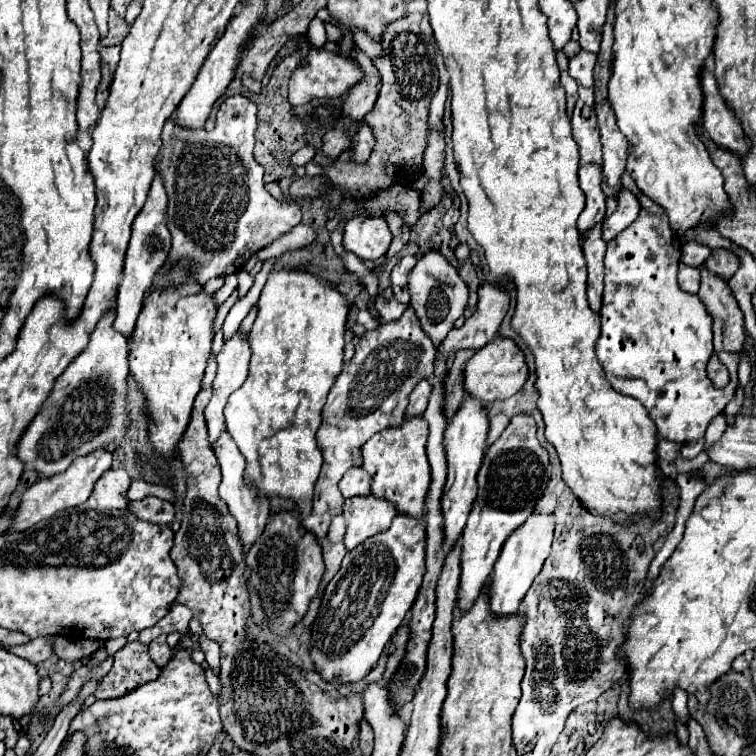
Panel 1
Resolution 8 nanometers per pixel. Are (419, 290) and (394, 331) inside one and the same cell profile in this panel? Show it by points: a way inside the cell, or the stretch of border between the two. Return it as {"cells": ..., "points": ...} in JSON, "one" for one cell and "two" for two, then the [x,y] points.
{"cells":"two","points":[[410,306],[414,309],[422,330],[432,340],[435,347],[439,349]]}

